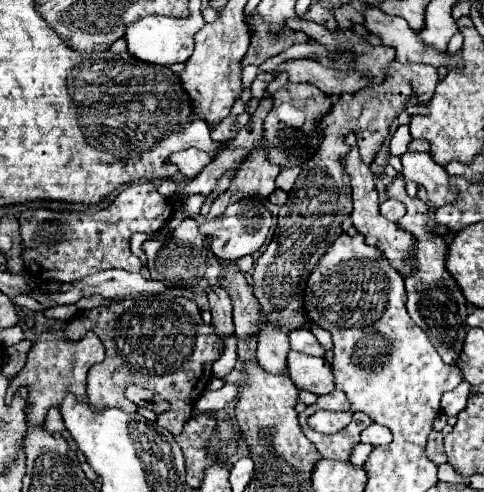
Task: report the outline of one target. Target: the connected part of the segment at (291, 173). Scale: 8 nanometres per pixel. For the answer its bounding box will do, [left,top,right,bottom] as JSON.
[276,168,300,192]

